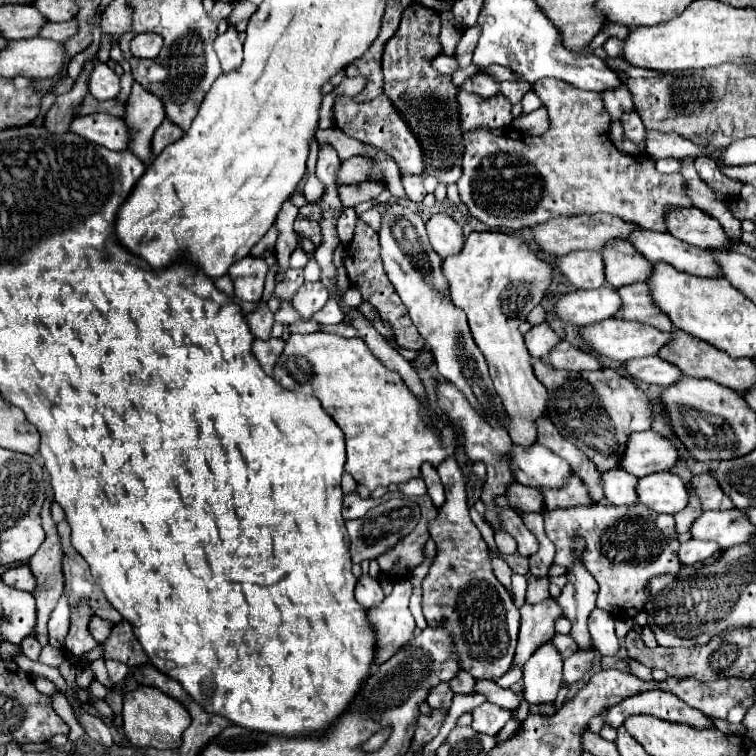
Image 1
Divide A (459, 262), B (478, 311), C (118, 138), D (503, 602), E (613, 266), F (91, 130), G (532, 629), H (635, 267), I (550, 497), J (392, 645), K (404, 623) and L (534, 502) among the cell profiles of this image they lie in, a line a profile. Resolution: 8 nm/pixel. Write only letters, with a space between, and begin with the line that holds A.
A B
C F
D
E H
G
I
J K
L

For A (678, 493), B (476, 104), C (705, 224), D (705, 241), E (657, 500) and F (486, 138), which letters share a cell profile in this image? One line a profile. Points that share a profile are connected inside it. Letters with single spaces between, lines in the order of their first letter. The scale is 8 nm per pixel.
A E
B
C D
F

